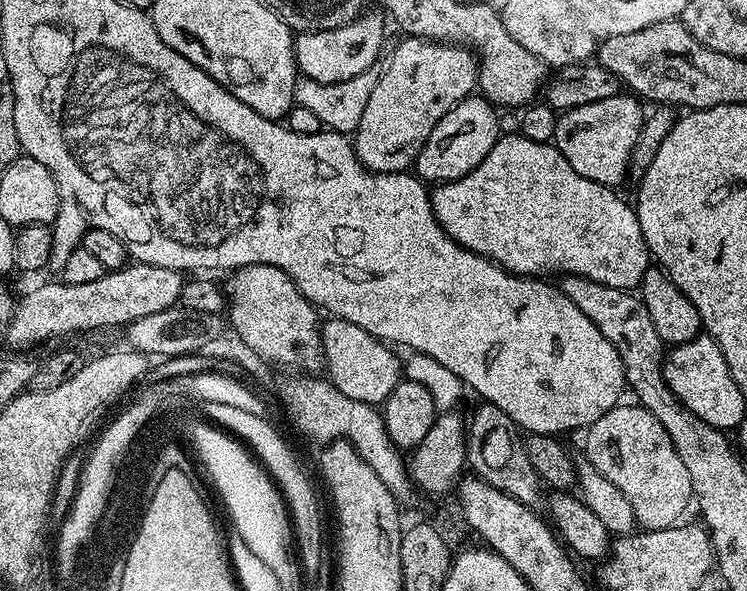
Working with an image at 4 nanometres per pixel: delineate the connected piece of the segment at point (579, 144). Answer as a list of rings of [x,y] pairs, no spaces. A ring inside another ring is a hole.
[[[621,94],[614,98],[602,98],[602,102],[590,102],[586,106],[578,106],[561,111],[556,118],[554,143],[558,151],[582,174],[582,178],[590,178],[590,182],[598,182],[609,186],[620,186],[624,175],[629,175],[632,163],[634,142],[638,142],[638,134],[644,125],[645,109],[640,109],[641,101],[632,94]]]

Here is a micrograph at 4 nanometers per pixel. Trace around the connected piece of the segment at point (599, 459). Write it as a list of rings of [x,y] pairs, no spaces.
[[[621,403],[588,425],[583,455],[626,494],[626,502],[634,506],[637,525],[653,532],[681,523],[680,515],[693,503],[690,470],[678,458],[678,450],[674,450],[670,434],[662,430],[662,422],[645,408],[632,404]]]

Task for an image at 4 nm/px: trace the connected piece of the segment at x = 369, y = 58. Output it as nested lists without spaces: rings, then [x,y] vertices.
[[[365,11],[355,20],[346,22],[346,26],[338,26],[334,30],[299,33],[294,40],[299,75],[314,82],[337,84],[346,82],[373,67],[384,48],[385,17],[383,15],[380,17],[378,13],[372,11]]]

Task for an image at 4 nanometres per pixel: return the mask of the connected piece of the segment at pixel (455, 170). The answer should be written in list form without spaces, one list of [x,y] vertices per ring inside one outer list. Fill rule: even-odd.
[[[473,94],[467,96],[462,102],[458,102],[444,115],[430,130],[430,138],[422,146],[422,150],[416,155],[414,172],[417,172],[429,185],[445,184],[451,180],[462,178],[494,150],[497,140],[502,135],[500,120],[496,117],[497,109],[483,95]]]

